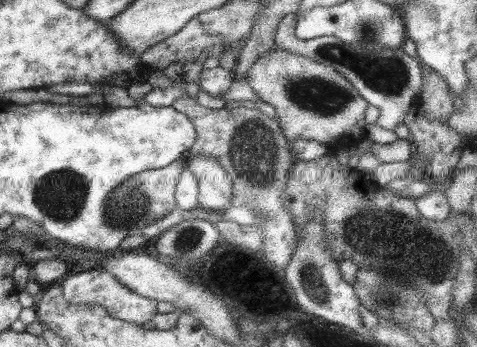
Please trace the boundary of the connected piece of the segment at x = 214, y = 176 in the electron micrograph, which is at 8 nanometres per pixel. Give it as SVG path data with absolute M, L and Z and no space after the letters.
M193 156L185 159L184 169L191 172L197 182L197 207L219 215L232 206L232 183L229 175L213 158Z

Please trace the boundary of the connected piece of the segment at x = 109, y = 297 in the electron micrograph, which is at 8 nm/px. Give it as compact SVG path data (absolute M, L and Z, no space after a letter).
M103 270L79 272L65 278L60 285L61 294L69 304L95 304L103 307L109 316L127 323L141 325L157 314L157 301L137 296L114 276Z

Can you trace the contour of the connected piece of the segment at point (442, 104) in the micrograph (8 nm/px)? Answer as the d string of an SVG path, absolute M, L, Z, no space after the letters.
M420 65L422 83L417 98L421 101L423 114L432 122L446 123L453 110L453 99L443 79L429 67Z

